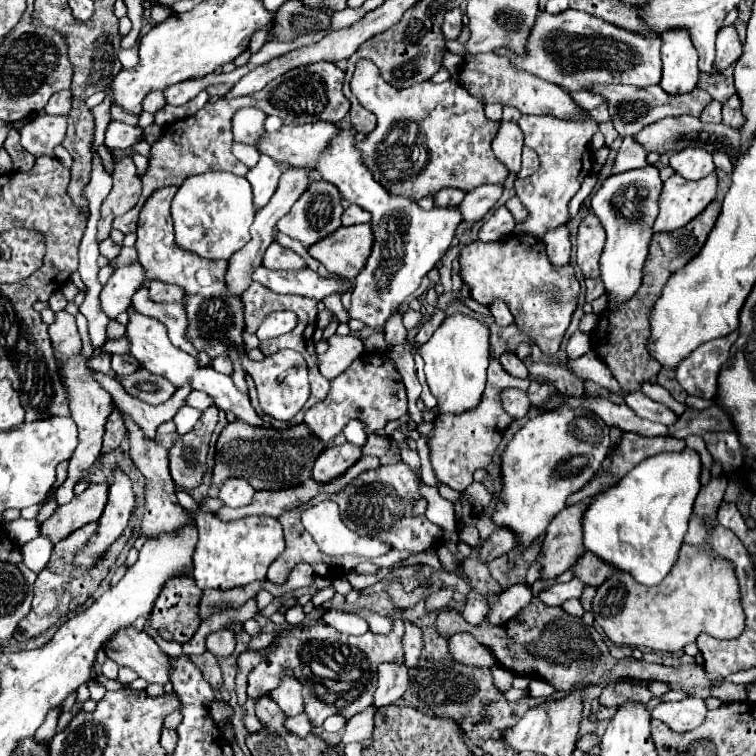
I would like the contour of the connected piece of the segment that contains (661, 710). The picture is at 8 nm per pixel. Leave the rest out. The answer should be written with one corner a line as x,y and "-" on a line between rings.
686,698
682,702
658,702
652,710
652,718
664,722
674,732
688,732
702,724
706,706
702,698

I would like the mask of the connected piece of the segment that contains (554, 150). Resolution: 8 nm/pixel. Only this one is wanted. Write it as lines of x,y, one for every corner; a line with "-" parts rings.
520,116
518,126
524,132
524,144
538,154
540,168
536,174
532,174
528,178
516,178
516,182
514,182
516,196
522,200
522,204
530,212
528,220
518,224
514,232
538,234
538,238
542,238
542,234
546,234
546,230
554,230
554,228
558,228
570,220
568,202
578,192
582,180
588,176
588,172
592,168
592,156
590,156
588,146
590,146
590,138
598,130
598,124
592,118
574,118
572,120
572,118
556,118
556,116

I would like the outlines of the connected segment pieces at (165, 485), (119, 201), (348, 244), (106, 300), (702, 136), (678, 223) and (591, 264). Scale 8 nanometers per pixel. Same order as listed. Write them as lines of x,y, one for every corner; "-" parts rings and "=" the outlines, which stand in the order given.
120,412
122,418
124,418
124,424
128,428
128,440
130,440
130,458
132,462
136,464
136,468
142,472
142,476
146,478
146,492
144,492
144,502
146,502
146,510
144,510
144,518
142,518
142,524
140,524
140,532
138,536
144,536
144,538
158,538
166,532
174,532
186,524
190,524
190,514
178,504
178,498
176,498
176,484
174,480
170,478
170,472
168,472
168,450
158,446
154,440
146,438
146,434
134,424
134,420
=
124,154
120,160
114,162
114,186
102,204
102,218
98,222
98,234
96,240
102,242
110,236
112,220
120,214
126,214
130,208
136,206
140,194
142,194
142,182
136,176
136,166
132,162
132,154
=
358,224
358,226
348,226
348,228
342,226
334,234
330,234
330,238
322,238
320,242
312,244
306,250
314,260
324,264
328,272
354,280
370,254
370,244
374,244
374,236
370,234
370,224
=
138,262
118,268
100,292
102,312
110,320
114,320
120,312
124,312
130,306
132,294
140,288
140,284
144,284
144,278
142,278
142,266
=
668,116
668,118
662,118
658,122
652,122
648,126
644,126
640,132
636,132
632,136
632,140
636,144
640,144
646,152
658,152
658,154
674,154
674,152
680,152
684,148
692,148
692,146
700,146
708,152
716,152
716,150
722,150
726,152
732,160
734,160
734,154
744,156
746,150
750,148
750,142
746,146
740,144
740,138
738,138
738,130
730,128
730,126
724,126
724,124
702,124
698,118
694,116
=
678,174
670,176
664,182
658,206
658,218
654,222
654,232
674,232
682,226
686,226
690,220
694,220
710,200
716,196
716,174
698,180
698,182
686,182
684,178
678,178
=
590,212
578,230
578,250
576,250
576,264
584,272
586,278
600,276
600,254
604,248
604,228
598,218

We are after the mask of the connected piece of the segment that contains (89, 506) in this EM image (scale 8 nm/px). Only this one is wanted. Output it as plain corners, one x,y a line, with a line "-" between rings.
90,484
80,496
74,496
70,504
58,506
56,512
42,522
40,534
48,536
54,544
72,534
74,530
82,528
82,524
96,522
104,512
108,500
108,484

